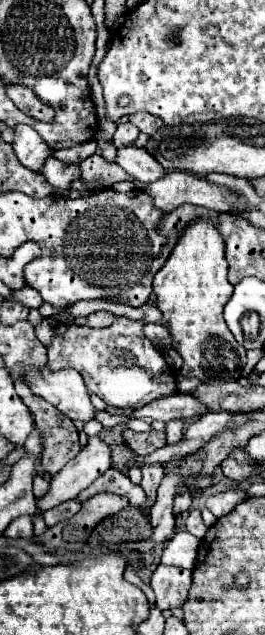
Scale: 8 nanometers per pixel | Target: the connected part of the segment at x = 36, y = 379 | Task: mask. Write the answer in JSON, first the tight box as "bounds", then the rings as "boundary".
{"bounds":[24,370,94,420],"boundary":[[[26,370],[24,380],[30,384],[36,396],[48,400],[70,420],[94,420],[94,404],[90,402],[90,394],[84,386],[84,380],[76,370]]]}

